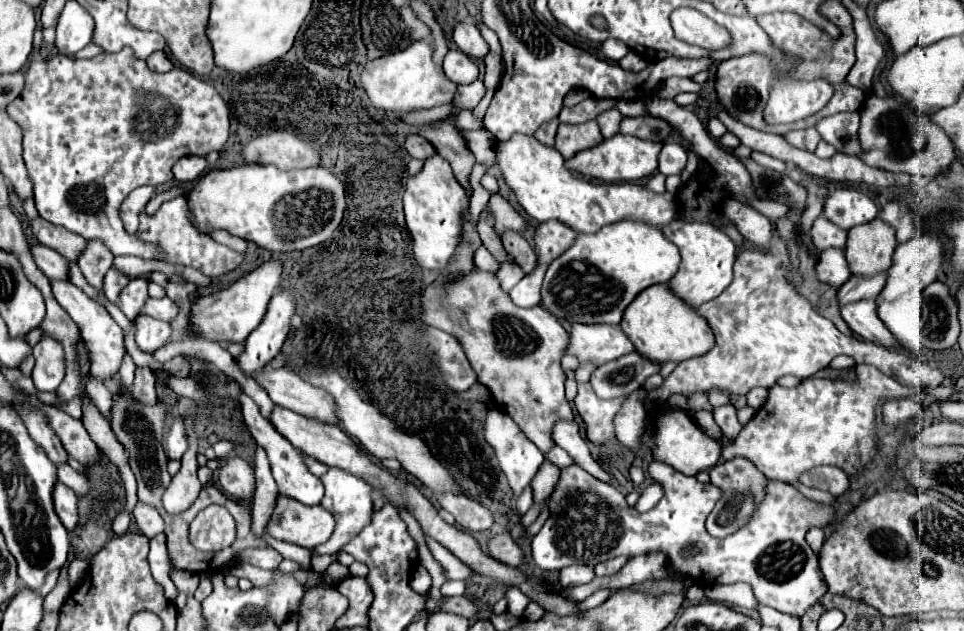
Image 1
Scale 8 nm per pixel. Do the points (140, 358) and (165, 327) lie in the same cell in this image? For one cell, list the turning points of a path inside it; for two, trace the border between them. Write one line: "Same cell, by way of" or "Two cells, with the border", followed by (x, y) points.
Two cells, with the border (133, 332), (134, 341), (137, 343), (137, 346), (139, 346), (139, 348), (143, 352), (154, 353)

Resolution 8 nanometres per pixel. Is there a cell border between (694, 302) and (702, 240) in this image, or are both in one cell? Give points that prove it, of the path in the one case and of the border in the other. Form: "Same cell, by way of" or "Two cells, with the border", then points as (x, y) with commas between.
Same cell, by way of (702, 284)

